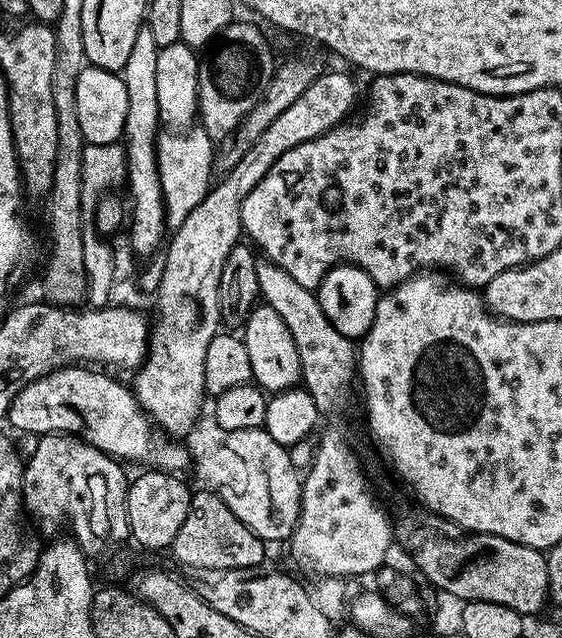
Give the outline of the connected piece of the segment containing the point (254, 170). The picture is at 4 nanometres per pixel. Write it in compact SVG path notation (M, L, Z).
M345 72L319 74L311 82L309 89L305 89L305 93L301 93L301 97L297 97L297 101L293 101L293 105L289 105L289 109L285 109L285 113L281 113L281 117L277 117L277 121L273 121L273 125L269 125L269 129L265 129L265 133L261 133L257 141L253 141L253 149L249 149L249 153L245 153L245 157L241 157L241 161L237 161L237 165L233 165L233 169L220 178L223 179L220 183L218 180L212 186L204 199L191 210L189 217L185 217L185 221L181 221L181 225L174 228L165 247L167 256L163 259L163 269L161 265L157 275L157 294L154 298L156 297L155 311L159 316L150 324L147 356L134 372L135 383L133 382L135 399L143 406L152 424L168 436L187 437L199 423L199 410L203 407L203 399L205 400L205 352L209 349L209 341L213 341L213 337L221 331L221 269L225 269L225 257L229 257L229 253L241 242L241 236L244 234L241 205L245 197L253 193L261 177L265 177L265 173L269 173L269 169L273 169L275 162L285 153L289 153L289 149L305 141L313 141L344 122L350 116L347 114L354 109L358 95L354 81Z

